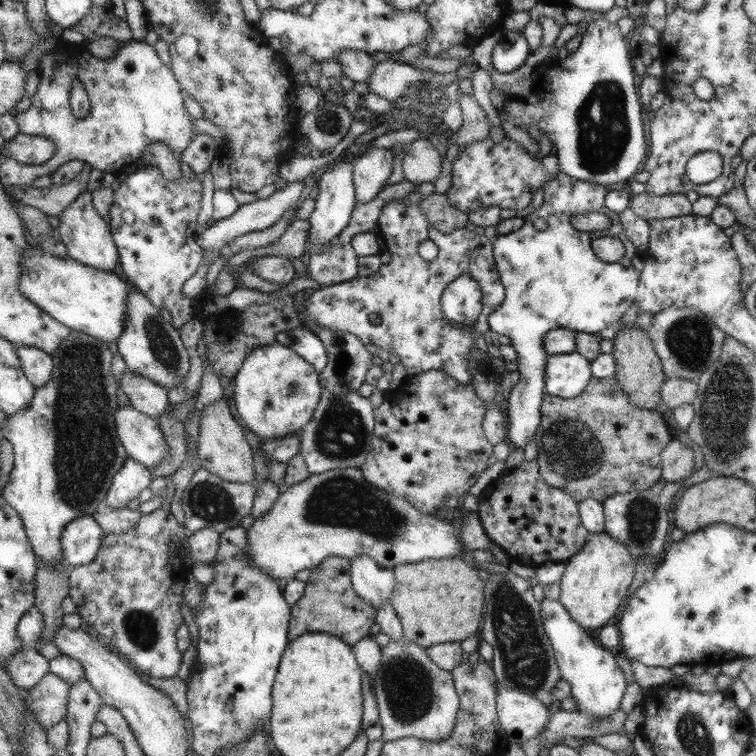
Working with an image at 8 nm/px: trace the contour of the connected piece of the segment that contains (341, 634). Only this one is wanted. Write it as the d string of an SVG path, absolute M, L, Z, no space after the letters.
M326 557L315 568L304 583L301 598L290 611L290 626L286 634L289 641L307 632L325 632L354 646L369 635L369 627L374 623L375 608L359 598L350 583L350 561L343 557Z

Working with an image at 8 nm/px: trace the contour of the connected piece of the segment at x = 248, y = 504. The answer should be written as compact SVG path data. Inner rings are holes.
M200 466L193 472L181 498L179 498L187 534L190 535L199 529L213 529L220 533L239 526L241 518L251 512L256 488L257 484L225 482Z

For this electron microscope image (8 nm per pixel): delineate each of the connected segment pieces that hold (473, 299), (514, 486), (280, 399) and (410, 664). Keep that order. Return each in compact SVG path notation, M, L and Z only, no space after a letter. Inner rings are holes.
M469 276L455 277L441 292L439 306L448 322L471 325L479 316L483 301L478 284Z
M536 459L523 461L519 466L509 472L501 472L496 479L491 479L478 497L477 516L489 540L496 544L511 561L517 561L523 566L536 569L538 566L548 563L565 563L583 545L590 536L583 525L577 511L578 502L559 490L544 483L538 473L538 462Z
M277 342L247 353L232 380L228 394L235 405L235 412L243 425L262 440L298 434L310 422L322 396L318 372L290 347Z
M401 638L381 647L377 674L370 676L376 700L382 741L412 736L439 742L447 738L456 725L459 698L450 672L441 670L423 647Z

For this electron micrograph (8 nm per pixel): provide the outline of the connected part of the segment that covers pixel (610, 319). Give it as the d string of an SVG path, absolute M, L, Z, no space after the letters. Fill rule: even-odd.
M558 172L552 180L546 180L542 186L543 202L541 206L524 217L523 224L519 230L508 232L507 234L495 235L493 242L494 265L496 266L499 280L504 288L504 299L501 304L486 316L490 331L503 334L510 340L516 352L517 372L519 380L508 390L503 397L504 412L506 414L507 434L506 442L512 450L522 448L531 440L538 430L541 422L542 398L545 397L545 375L546 362L549 354L544 349L542 338L547 332L555 329L567 329L570 331L589 333L597 335L603 328L613 328L617 330L621 314L631 306L634 294L638 288L638 274L631 267L631 257L640 255L637 248L624 234L621 220L618 214L607 210L604 205L604 196L608 187L593 182L575 180L573 177ZM589 212L592 217L598 214L609 219L609 226L602 231L579 231L570 222L572 216L584 215ZM541 218L545 220L545 228L538 230L533 227L533 220ZM602 236L618 238L624 246L623 256L613 264L600 262L593 254L590 242L594 238Z

